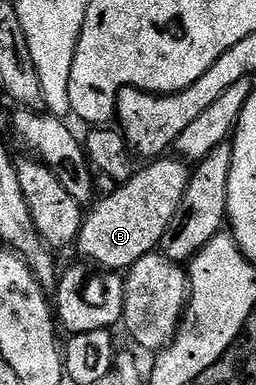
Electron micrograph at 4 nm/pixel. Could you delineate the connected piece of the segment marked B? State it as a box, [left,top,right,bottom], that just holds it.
[75,158,191,270]

